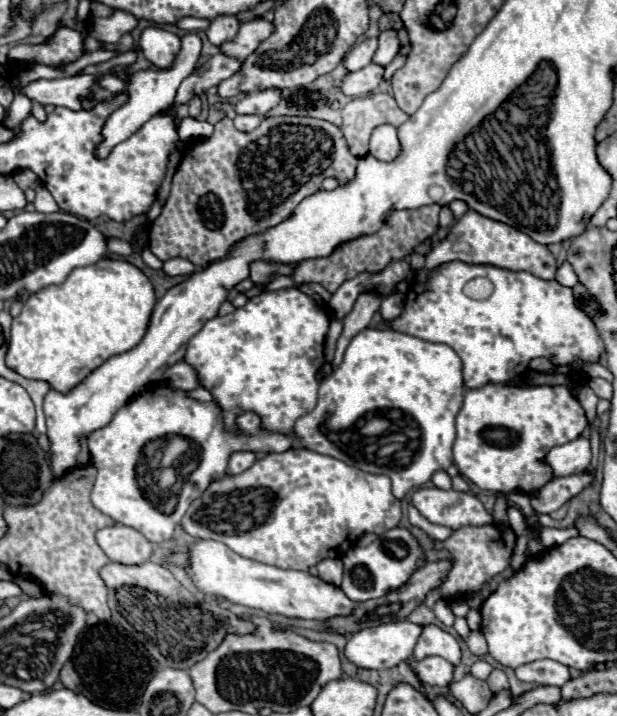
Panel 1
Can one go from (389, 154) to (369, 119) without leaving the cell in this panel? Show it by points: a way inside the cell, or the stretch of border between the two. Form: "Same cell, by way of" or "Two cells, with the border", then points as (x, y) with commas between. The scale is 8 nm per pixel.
Two cells, with the border (369, 153), (370, 138), (372, 132), (375, 131), (376, 128), (379, 128), (381, 125), (384, 124), (392, 124), (393, 127), (398, 127)

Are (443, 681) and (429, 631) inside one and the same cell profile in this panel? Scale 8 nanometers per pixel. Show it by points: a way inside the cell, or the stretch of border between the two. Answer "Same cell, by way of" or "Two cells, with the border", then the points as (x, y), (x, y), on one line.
Two cells, with the border (412, 658), (416, 660), (423, 660), (428, 656), (439, 656), (440, 658), (444, 658), (444, 660), (450, 662), (450, 664), (453, 664), (455, 667)

